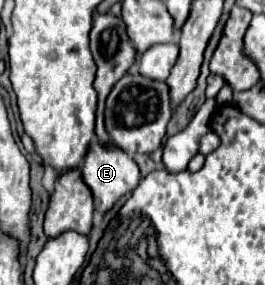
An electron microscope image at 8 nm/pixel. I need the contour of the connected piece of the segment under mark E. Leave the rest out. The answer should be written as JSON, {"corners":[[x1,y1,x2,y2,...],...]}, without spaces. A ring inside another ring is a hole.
{"corners":[[98,141,92,143,92,149,88,151,88,155,84,158,84,166,82,167,82,178,84,183,88,185,88,189,92,191,94,195,94,201,96,201,96,211,100,215,106,215,114,205,116,201,134,191,134,187,138,185,140,181,140,169,138,165,124,153,118,147,112,147,112,149,106,149,102,147]]}

